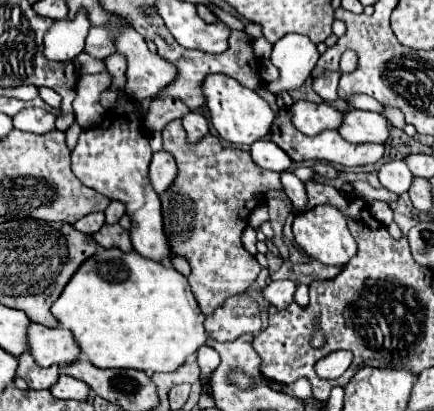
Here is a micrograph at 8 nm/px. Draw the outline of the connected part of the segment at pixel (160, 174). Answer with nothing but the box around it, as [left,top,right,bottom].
[149,151,177,193]

